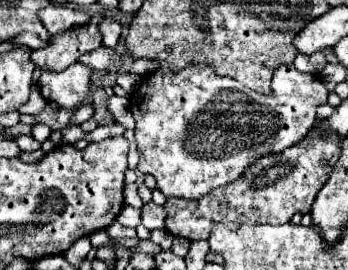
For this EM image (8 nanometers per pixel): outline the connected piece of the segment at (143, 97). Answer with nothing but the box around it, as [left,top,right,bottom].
[131,64,327,198]

